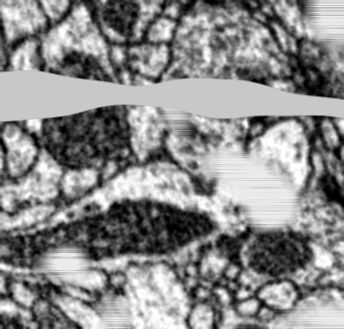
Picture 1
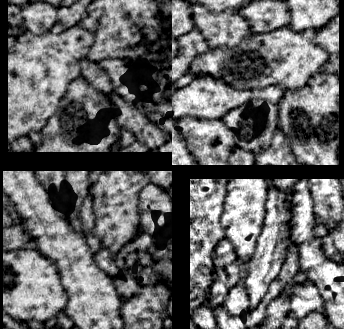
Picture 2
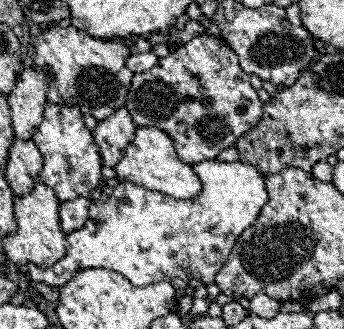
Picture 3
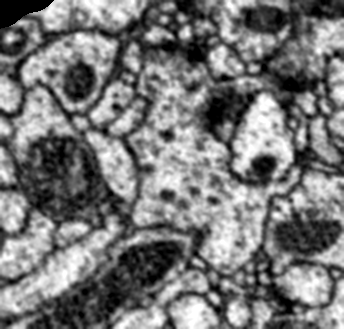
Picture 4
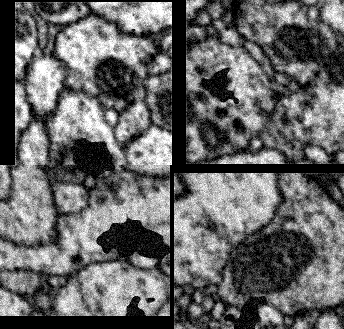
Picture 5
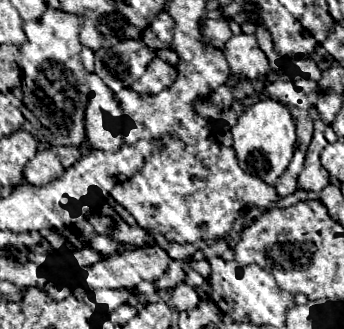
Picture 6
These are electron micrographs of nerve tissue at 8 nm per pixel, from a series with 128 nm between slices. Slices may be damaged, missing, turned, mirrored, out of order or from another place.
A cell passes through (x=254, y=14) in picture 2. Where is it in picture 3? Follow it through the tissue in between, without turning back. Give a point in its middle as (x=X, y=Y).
(x=22, y=171)

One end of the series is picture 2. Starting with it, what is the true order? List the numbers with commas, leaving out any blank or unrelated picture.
2, 6, 4, 1, 5, 3

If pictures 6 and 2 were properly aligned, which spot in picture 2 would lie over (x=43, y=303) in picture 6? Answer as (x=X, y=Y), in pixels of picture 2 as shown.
(x=213, y=224)

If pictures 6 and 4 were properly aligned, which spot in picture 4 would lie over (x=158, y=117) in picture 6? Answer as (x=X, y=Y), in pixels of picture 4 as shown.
(x=159, y=145)

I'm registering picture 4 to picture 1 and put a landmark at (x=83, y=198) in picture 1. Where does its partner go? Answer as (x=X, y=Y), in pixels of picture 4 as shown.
(x=89, y=256)

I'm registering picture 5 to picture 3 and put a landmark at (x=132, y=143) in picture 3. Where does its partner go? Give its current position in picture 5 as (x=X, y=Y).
(x=147, y=144)

